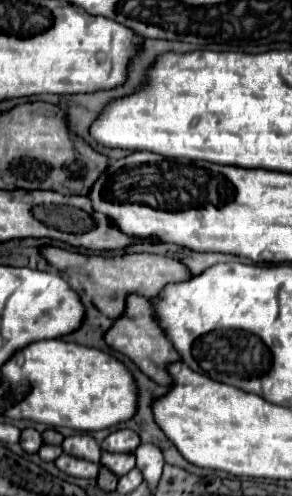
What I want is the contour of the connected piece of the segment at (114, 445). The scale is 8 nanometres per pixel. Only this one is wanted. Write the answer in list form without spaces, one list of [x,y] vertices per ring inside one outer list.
[[[116,430],[112,432],[104,442],[102,442],[102,450],[106,452],[134,452],[140,444],[140,438],[134,430]]]

